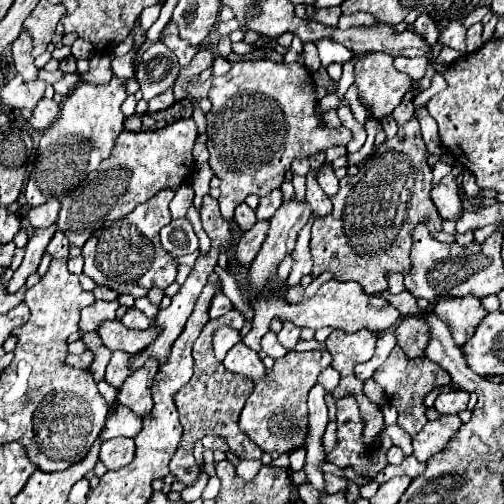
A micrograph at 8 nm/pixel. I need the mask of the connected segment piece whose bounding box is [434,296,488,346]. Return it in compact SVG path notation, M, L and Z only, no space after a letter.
M464 296L464 298L444 298L438 300L434 306L434 312L440 320L444 320L450 326L450 332L454 336L454 342L466 344L478 324L484 320L488 314L476 296Z

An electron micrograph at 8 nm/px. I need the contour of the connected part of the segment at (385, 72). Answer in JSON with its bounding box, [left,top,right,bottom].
[356,52,412,120]

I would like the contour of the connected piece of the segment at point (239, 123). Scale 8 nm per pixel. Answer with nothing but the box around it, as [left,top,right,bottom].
[206,62,352,222]

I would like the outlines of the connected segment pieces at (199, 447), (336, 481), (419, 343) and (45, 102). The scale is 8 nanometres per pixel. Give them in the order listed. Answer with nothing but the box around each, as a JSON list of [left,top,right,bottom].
[[194,436,228,462],[324,473,346,494],[394,316,430,358],[30,98,60,130]]

